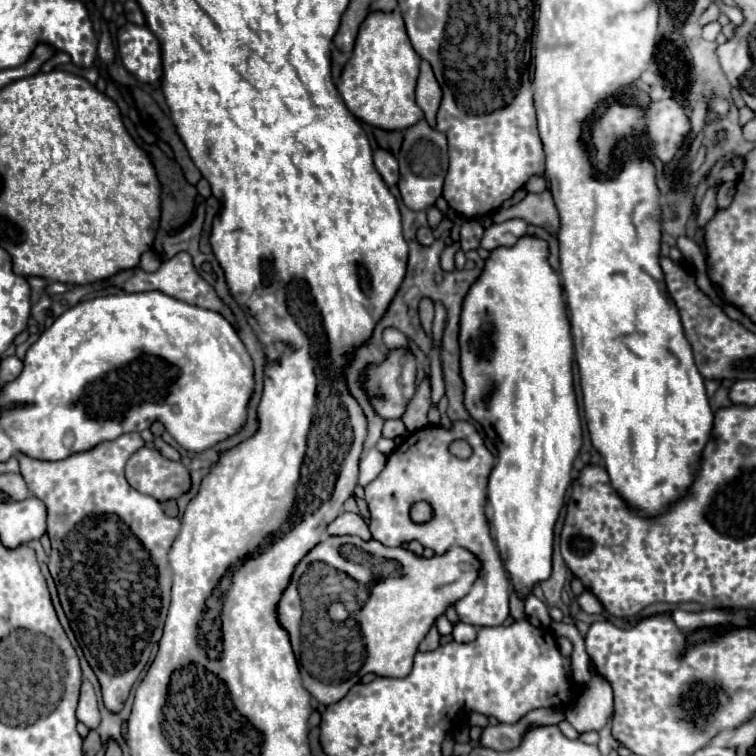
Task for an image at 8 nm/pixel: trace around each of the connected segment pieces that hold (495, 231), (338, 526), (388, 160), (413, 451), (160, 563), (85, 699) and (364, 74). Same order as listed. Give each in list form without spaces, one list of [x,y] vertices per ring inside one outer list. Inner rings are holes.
[[[510,219],[504,223],[494,223],[486,229],[482,247],[484,249],[496,249],[496,247],[512,247],[516,241],[526,233],[528,223],[522,219]]]
[[[340,513],[330,525],[328,525],[328,535],[356,535],[364,541],[370,541],[370,531],[364,519],[356,513]]]
[[[378,149],[374,153],[374,165],[376,165],[376,171],[382,175],[382,179],[386,181],[388,187],[392,187],[392,185],[398,183],[400,173],[398,173],[398,163],[396,163],[396,159],[394,159],[392,153],[388,153],[384,149]]]
[[[452,421],[450,429],[428,425],[410,433],[410,437],[402,441],[400,449],[396,447],[390,453],[384,471],[366,487],[370,531],[376,541],[386,547],[402,547],[404,543],[420,541],[422,547],[432,549],[436,555],[444,555],[444,551],[456,543],[480,559],[482,567],[470,593],[454,603],[460,621],[476,627],[500,625],[508,617],[510,597],[510,583],[486,517],[486,483],[492,465],[494,455],[470,421]],[[454,439],[470,443],[472,455],[468,459],[458,459],[448,451],[448,445]],[[418,501],[426,501],[434,509],[432,519],[426,523],[414,523],[410,519],[410,509]]]
[[[124,433],[114,441],[100,443],[90,451],[74,453],[64,461],[38,461],[18,455],[28,491],[46,505],[48,537],[52,541],[48,569],[56,583],[60,605],[86,661],[100,681],[104,705],[112,713],[122,709],[132,685],[148,665],[152,647],[162,637],[172,589],[172,569],[166,553],[180,529],[180,521],[176,517],[168,517],[154,497],[134,491],[124,477],[128,457],[142,445],[144,441],[140,433]]]
[[[88,679],[82,681],[76,717],[78,717],[78,721],[82,721],[88,729],[96,729],[98,723],[100,723],[100,711],[98,711],[98,705],[96,705],[96,693],[94,693],[94,689],[92,689],[92,685],[90,685]]]
[[[376,11],[364,19],[356,39],[354,53],[344,65],[336,87],[346,107],[360,121],[384,131],[408,129],[424,117],[424,113],[414,101],[418,67],[420,57],[406,35],[402,15],[398,11],[392,13]]]

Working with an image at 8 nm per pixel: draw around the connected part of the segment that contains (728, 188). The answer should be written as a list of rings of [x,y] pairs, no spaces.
[[[734,181],[720,183],[718,185],[718,193],[716,193],[716,205],[718,205],[718,209],[730,207],[730,203],[734,199],[734,193],[736,193],[736,183]]]

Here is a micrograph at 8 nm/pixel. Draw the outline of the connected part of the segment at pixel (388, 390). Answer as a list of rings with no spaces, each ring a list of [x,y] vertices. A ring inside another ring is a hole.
[[[400,349],[390,351],[388,359],[380,365],[366,369],[366,391],[372,407],[384,419],[400,419],[416,387],[416,357]]]

